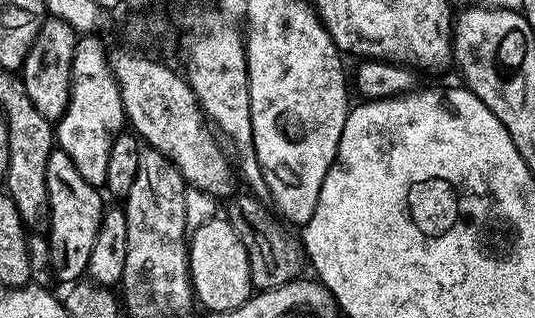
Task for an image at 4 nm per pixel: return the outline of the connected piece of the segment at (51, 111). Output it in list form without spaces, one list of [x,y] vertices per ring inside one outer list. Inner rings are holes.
[[[45,17],[42,28],[30,48],[22,67],[22,77],[26,96],[34,103],[34,108],[49,120],[58,120],[66,112],[72,88],[72,65],[77,33],[61,18]]]

